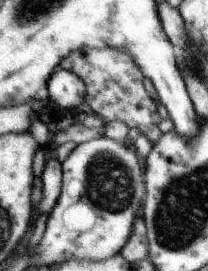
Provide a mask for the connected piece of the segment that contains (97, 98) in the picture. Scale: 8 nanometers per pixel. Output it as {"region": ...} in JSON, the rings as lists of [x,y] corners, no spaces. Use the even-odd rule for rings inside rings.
{"region":[[[82,48],[73,51],[59,66],[74,72],[86,84],[84,108],[98,115],[104,124],[111,120],[119,120],[130,129],[137,128],[152,144],[161,138],[162,132],[159,132],[157,124],[162,119],[157,114],[157,106],[143,88],[141,69],[137,68],[136,61],[127,52],[116,48]]]}

